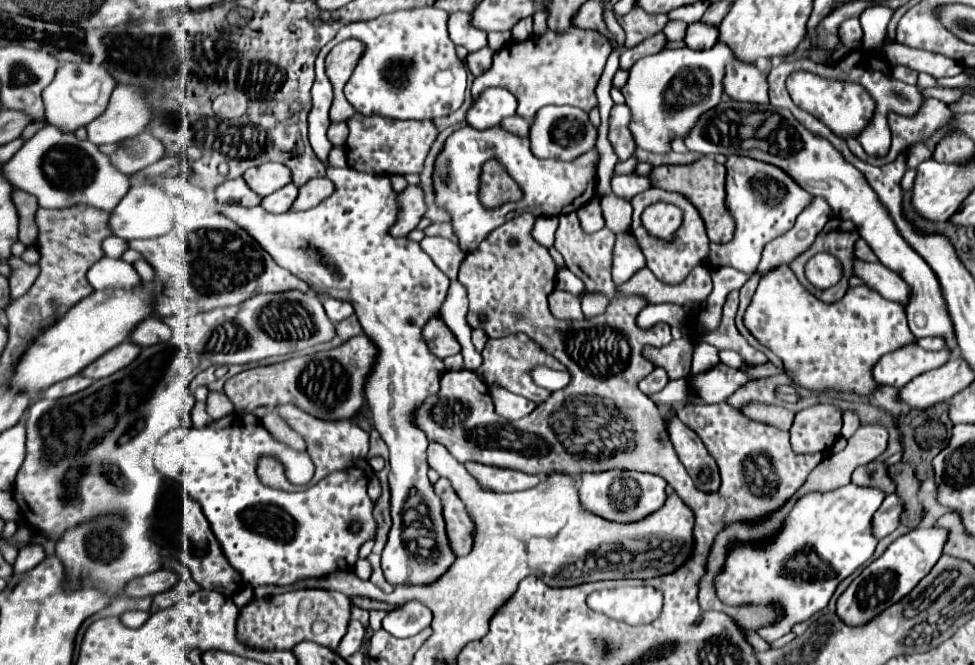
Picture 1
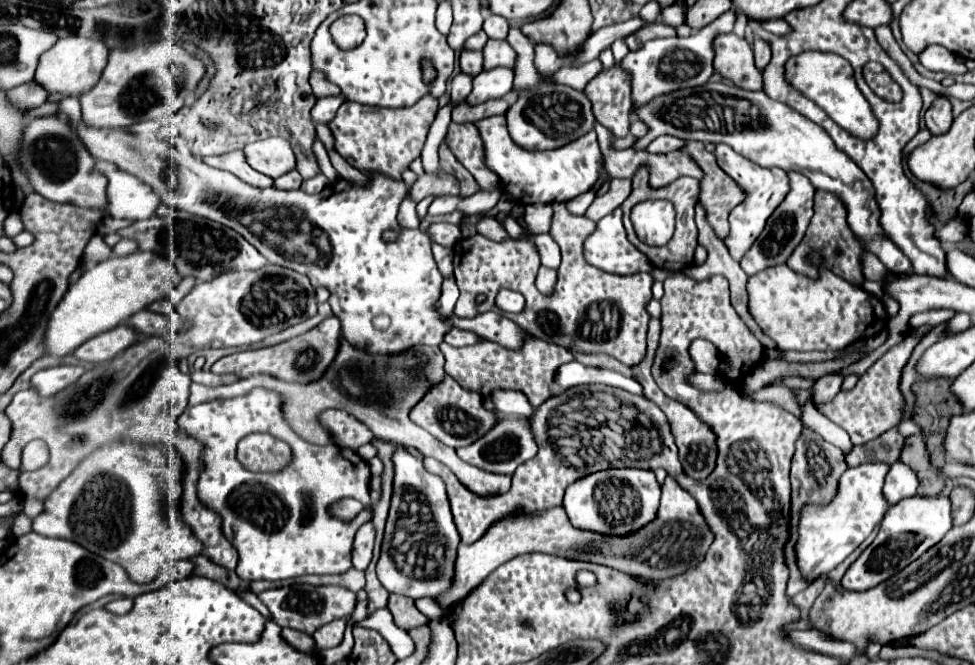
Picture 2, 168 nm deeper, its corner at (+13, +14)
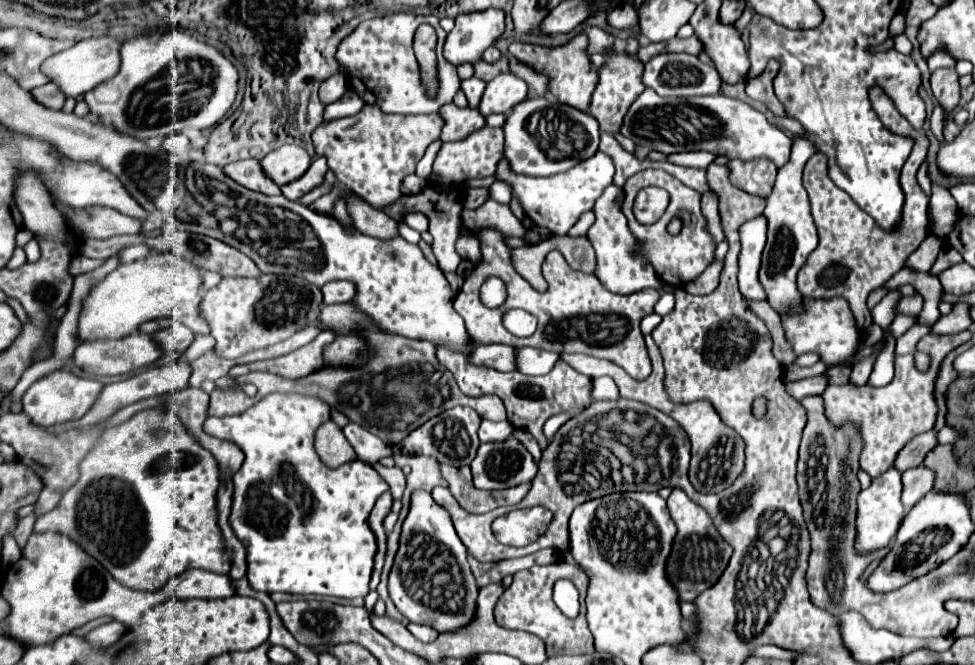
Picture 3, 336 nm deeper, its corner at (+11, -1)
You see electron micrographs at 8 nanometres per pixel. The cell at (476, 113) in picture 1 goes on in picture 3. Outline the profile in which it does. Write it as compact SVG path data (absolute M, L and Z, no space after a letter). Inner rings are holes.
M509 72L499 74L487 84L481 104L479 104L479 112L483 116L495 114L495 112L507 114L515 104L525 100L525 94L527 94L527 84L521 78Z

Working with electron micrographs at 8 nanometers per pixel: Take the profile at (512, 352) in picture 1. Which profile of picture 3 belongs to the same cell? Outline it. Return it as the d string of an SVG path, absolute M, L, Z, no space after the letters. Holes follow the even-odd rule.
M439 348L437 358L447 370L451 370L451 374L453 374L453 378L463 394L473 396L473 398L477 394L499 396L507 408L509 422L515 428L523 428L523 430L531 432L537 438L541 448L547 446L547 440L545 440L541 428L553 414L571 412L573 408L587 408L587 404L591 404L591 378L575 372L563 360L557 360L553 370L545 376L525 376L521 372L499 372L493 368L467 364L463 360L463 354L447 352L447 348Z

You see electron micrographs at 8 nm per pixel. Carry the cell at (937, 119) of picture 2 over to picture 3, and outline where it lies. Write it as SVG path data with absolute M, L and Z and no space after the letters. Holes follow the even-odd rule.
M935 70L931 74L931 90L941 104L945 116L949 116L959 104L959 76L955 70Z

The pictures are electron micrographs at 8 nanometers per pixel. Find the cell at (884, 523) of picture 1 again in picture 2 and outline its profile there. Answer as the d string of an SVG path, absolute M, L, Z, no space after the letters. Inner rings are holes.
M897 461L891 465L891 471L887 473L885 479L885 499L895 505L905 497L913 497L917 493L917 487L919 487L917 473L909 465Z

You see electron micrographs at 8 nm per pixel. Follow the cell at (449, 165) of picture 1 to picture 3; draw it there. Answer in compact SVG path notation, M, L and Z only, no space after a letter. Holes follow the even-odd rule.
M595 152L589 160L583 160L581 164L573 166L567 172L559 172L555 176L547 178L531 178L523 174L511 172L505 158L497 164L497 180L507 182L513 190L513 198L517 198L525 210L525 214L539 226L549 228L553 234L567 234L567 230L575 224L575 220L593 208L595 200L603 194L603 188L607 188L613 180L613 164L611 158L603 152Z

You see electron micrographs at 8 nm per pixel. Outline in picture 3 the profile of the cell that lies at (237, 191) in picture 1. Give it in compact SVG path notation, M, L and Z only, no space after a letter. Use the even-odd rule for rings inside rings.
M239 160L239 162L231 162L223 168L223 172L235 180L237 184L267 194L267 196L275 196L281 194L279 186L275 186L275 182L271 182L269 178L263 176L263 170L259 168L259 160Z

